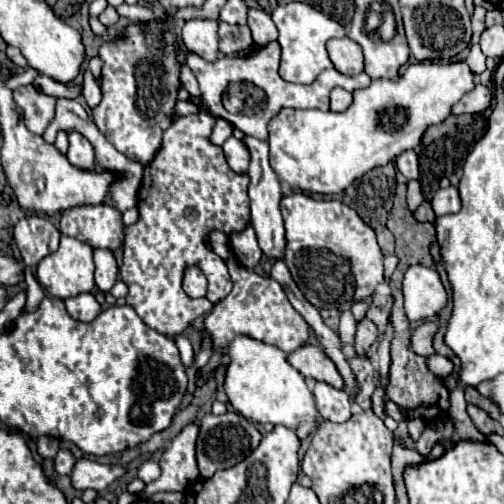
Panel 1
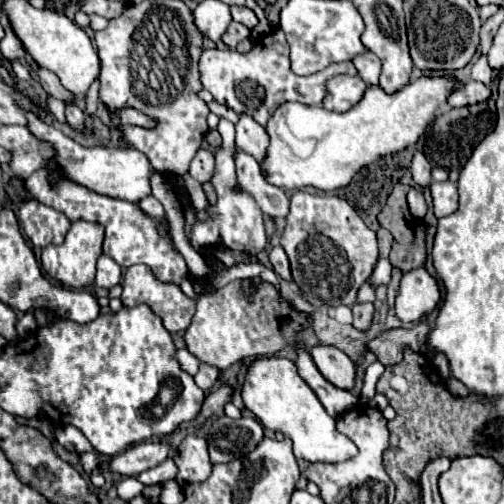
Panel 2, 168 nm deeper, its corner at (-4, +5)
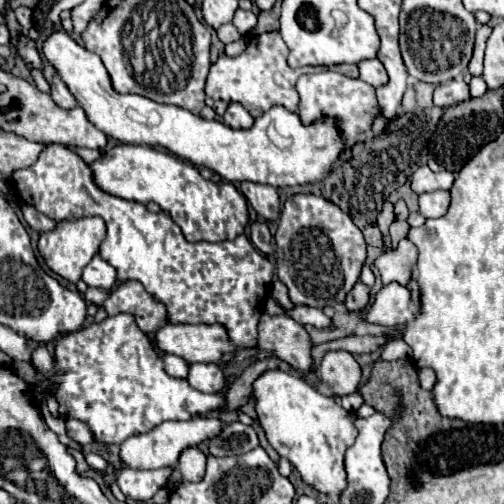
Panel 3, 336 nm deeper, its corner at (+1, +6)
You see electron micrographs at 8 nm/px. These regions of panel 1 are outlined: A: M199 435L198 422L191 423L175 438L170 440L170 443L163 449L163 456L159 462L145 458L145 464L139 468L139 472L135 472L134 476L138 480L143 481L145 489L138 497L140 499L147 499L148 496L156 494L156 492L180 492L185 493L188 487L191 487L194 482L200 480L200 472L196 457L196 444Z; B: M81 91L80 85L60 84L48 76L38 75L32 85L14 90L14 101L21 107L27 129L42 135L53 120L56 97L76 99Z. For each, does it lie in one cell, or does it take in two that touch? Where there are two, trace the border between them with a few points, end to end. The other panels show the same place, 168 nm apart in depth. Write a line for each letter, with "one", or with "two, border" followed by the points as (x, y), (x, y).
A: two, border (159, 462), (160, 475), (146, 485)
B: two, border (32, 85), (44, 93), (55, 97)

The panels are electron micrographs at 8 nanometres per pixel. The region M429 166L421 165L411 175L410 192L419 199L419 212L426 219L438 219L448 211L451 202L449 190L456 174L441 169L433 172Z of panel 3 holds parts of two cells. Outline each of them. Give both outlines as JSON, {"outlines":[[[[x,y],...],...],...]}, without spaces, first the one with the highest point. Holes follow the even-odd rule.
{"outlines":[[[[421,165],[411,175],[410,192],[415,192],[414,196],[424,194],[424,192],[433,192],[434,190],[452,189],[456,174],[449,170],[441,169],[440,172],[433,172],[429,166]]],[[[434,190],[424,192],[417,196],[419,199],[419,212],[426,219],[438,219],[448,211],[451,195],[446,190]]]]}

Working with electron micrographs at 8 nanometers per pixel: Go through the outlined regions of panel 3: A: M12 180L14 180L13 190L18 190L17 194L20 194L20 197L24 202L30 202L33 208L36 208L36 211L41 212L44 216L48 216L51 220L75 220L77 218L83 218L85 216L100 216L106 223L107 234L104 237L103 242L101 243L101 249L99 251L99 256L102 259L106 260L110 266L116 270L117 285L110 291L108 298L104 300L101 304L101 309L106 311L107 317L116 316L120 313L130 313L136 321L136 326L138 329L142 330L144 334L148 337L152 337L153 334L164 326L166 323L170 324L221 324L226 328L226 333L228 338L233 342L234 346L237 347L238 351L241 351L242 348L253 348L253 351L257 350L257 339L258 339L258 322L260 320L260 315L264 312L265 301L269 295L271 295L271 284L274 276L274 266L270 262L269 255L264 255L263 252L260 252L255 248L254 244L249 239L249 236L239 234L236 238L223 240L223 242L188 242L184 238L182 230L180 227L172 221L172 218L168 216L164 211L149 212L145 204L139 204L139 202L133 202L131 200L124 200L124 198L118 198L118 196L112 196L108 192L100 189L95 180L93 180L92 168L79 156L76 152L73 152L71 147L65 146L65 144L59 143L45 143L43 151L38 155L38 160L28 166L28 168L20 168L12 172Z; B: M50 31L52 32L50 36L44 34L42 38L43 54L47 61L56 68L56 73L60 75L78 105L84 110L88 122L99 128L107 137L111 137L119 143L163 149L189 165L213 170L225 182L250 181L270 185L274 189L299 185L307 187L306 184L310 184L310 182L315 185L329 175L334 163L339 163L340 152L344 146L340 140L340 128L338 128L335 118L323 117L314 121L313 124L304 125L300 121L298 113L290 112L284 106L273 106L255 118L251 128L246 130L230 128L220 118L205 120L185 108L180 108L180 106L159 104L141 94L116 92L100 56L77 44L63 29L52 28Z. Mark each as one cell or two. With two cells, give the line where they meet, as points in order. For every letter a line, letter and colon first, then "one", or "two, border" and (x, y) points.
A: two, border (118, 284), (130, 280), (137, 281), (165, 308), (168, 322)
B: one

